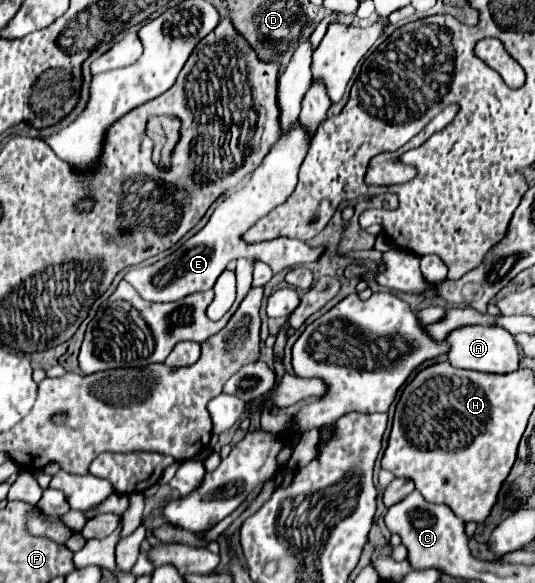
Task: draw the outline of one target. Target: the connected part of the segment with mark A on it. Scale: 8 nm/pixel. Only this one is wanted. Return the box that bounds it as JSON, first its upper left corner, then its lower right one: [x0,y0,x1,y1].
[447,326,519,374]

